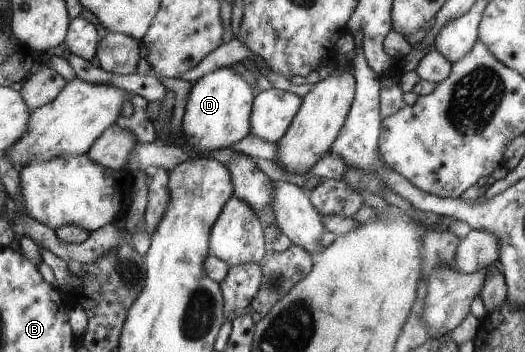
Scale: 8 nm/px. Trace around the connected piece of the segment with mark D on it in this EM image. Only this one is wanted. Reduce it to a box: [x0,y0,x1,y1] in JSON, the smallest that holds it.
[181,67,254,152]

